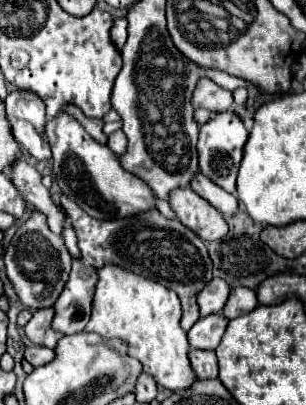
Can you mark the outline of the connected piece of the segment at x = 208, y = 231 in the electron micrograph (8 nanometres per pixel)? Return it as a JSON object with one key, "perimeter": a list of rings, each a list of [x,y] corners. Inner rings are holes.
{"perimeter":[[[189,187],[173,189],[167,201],[177,213],[179,221],[197,233],[203,241],[217,241],[227,233],[227,221],[223,213],[193,193]]]}

